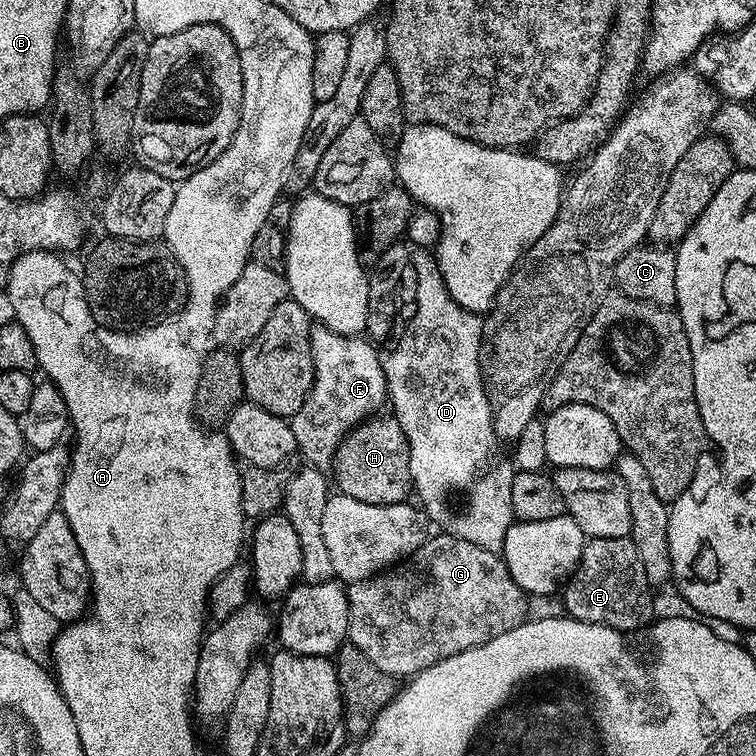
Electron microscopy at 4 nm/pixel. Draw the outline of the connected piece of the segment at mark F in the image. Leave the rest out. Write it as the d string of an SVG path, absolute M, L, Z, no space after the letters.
M323 326L312 329L311 350L314 358L314 382L302 406L290 418L292 433L296 439L296 452L304 455L309 465L321 470L333 467L338 446L356 425L375 416L381 411L383 404L389 403L386 374L381 353L376 353L371 343L363 335L343 336Z

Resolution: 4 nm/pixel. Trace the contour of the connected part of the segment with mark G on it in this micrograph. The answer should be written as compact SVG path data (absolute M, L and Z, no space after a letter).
M447 534L439 535L429 535L424 544L418 546L418 550L414 550L395 566L380 572L377 576L371 576L365 580L353 580L347 585L348 640L354 646L358 646L358 650L362 650L362 654L366 654L369 662L374 666L378 666L378 670L382 670L386 674L397 678L411 678L417 672L426 670L430 666L434 666L454 654L462 654L462 650L477 648L491 640L499 640L502 634L516 631L516 627L525 623L526 617L529 615L528 601L530 597L528 593L520 589L518 582L514 582L510 570L497 553L486 550L482 546L474 546L474 542L466 542L466 538L458 538L457 536Z

